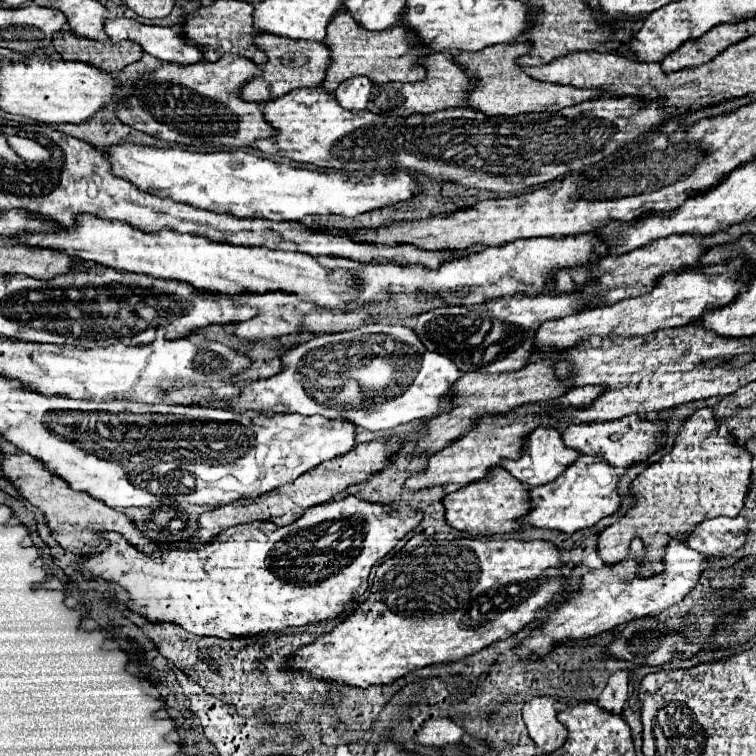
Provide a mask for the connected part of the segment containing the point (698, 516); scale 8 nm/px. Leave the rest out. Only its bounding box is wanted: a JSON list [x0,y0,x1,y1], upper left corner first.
[598,407,752,575]

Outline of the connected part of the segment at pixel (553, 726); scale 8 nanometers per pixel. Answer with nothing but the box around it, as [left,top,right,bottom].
[522,697,566,753]

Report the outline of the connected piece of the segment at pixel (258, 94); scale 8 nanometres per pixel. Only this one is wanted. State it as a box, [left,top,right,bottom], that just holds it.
[240,33,330,103]

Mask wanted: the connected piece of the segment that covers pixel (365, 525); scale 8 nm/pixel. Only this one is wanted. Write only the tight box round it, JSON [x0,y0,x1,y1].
[82,495,422,639]

